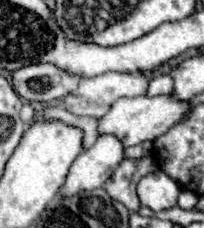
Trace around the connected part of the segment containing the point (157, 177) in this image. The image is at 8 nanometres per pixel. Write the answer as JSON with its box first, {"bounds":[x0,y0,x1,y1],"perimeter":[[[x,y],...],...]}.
{"bounds":[138,171,180,211],"perimeter":[[[162,171],[148,173],[146,177],[142,177],[138,181],[140,203],[150,207],[152,211],[162,211],[162,209],[174,207],[178,193],[180,193],[180,185]]]}

